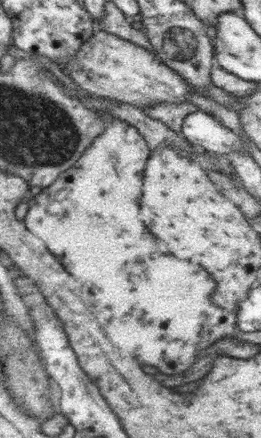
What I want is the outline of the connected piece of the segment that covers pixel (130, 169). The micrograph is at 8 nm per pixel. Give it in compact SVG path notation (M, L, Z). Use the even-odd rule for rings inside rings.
M111 110L95 112L106 123L101 133L69 169L60 172L51 185L34 192L29 199L24 224L33 235L45 242L48 250L62 266L67 267L66 270L74 279L93 283L97 281L97 297L101 299L101 295L107 295L103 299L105 303L117 303L113 307L121 307L117 317L129 319L125 323L131 327L130 335L135 337L137 343L147 343L141 349L137 347L138 361L143 365L152 365L167 375L180 374L197 361L195 355L201 349L213 345L218 339L235 336L240 332L236 310L229 311L212 302L210 296L214 293L215 283L203 267L173 257L165 243L147 231L139 219L139 199L143 185L143 175L139 173L145 169L151 148L136 127L115 117Z

